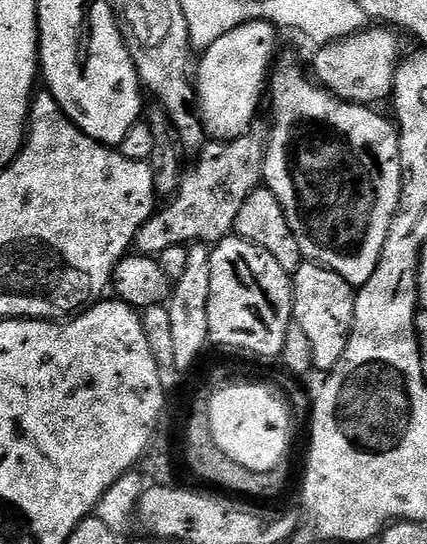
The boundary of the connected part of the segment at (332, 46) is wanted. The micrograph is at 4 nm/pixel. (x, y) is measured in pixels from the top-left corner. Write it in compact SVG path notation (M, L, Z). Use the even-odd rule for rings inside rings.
M363 28L347 38L331 40L321 47L314 58L314 74L319 86L344 102L378 104L394 93L394 77L403 61L399 31L394 28Z

